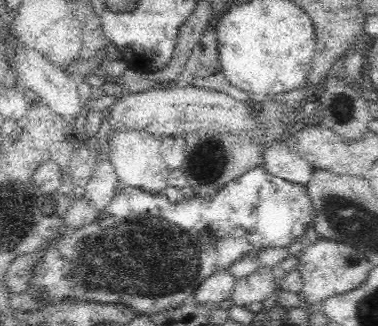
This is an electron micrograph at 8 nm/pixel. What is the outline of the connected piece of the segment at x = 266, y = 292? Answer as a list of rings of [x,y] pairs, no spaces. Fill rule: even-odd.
[[[270,268],[255,271],[250,276],[238,279],[231,298],[234,305],[247,307],[255,302],[268,303],[275,292],[274,276]]]

